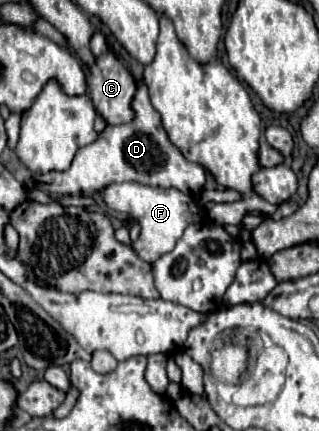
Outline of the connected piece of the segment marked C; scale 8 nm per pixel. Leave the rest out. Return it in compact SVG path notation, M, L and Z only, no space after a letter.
M100 31L94 33L92 41L90 41L92 53L96 57L96 63L86 71L88 77L88 85L90 85L90 99L94 101L96 111L108 121L108 125L122 125L122 123L130 123L134 119L134 109L132 109L132 99L136 95L136 81L132 79L132 75L128 73L128 69L114 57L114 53L106 47L106 39Z

